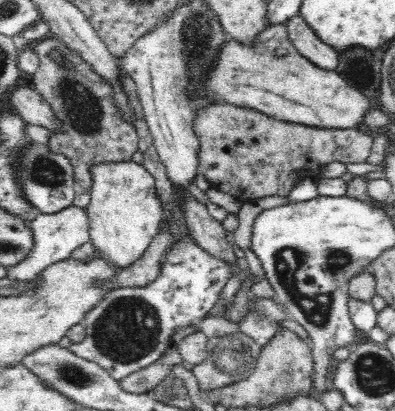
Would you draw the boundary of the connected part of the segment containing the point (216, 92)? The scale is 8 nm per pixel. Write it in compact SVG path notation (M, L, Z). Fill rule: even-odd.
M284 22L282 24L273 24L270 25L265 31L262 31L255 40L253 47L248 47L237 40L228 39L223 44L221 51L219 52L218 58L214 63L213 69L211 73L207 74L207 86L208 93L210 93L210 97L212 99L216 99L216 103L229 103L232 105L236 105L238 107L244 108L252 108L258 112L262 112L270 117L274 117L277 120L282 120L288 123L295 123L300 125L307 125L308 127L315 128L334 128L334 129L359 129L360 124L364 124L364 120L366 120L366 116L375 109L375 105L368 99L368 97L364 96L364 94L353 87L350 87L350 84L347 83L347 80L344 80L344 77L341 77L336 71L328 71L324 70L316 66L315 64L310 63L308 59L302 57L300 53L298 53L298 49L294 47L294 45L290 42L289 32L287 23Z

